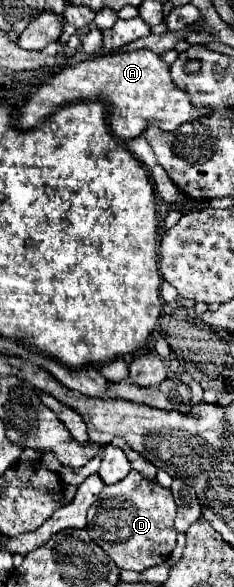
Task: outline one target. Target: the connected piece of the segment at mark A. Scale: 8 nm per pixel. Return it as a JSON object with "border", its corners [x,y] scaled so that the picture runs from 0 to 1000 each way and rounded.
{"border":[[[581,85],[410,95],[393,102],[256,119],[111,170],[68,201],[68,215],[85,221],[128,221],[282,177],[402,170],[462,177],[470,221],[513,239],[581,235],[632,215],[675,215],[684,221],[726,225],[752,221],[769,211],[821,208],[889,191],[880,184],[821,181],[803,160],[735,143],[726,112],[675,92],[641,85]]]}

